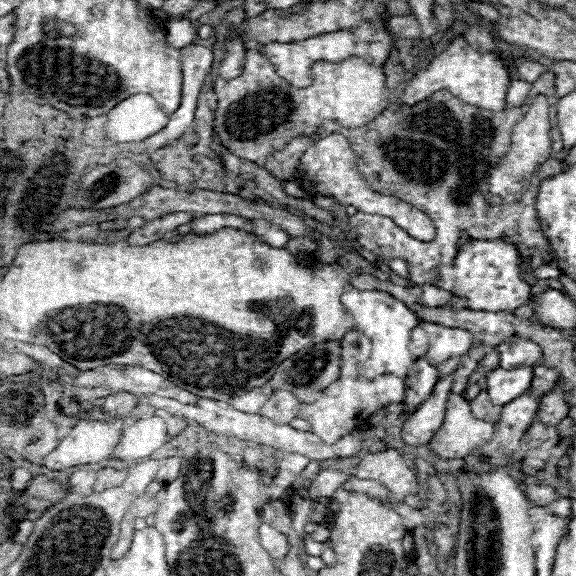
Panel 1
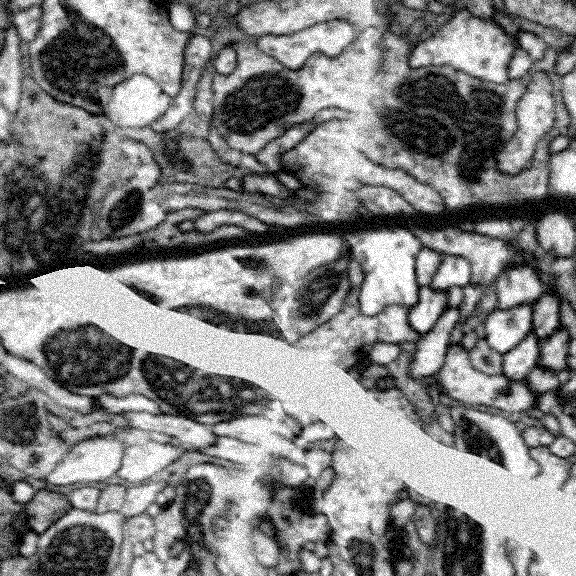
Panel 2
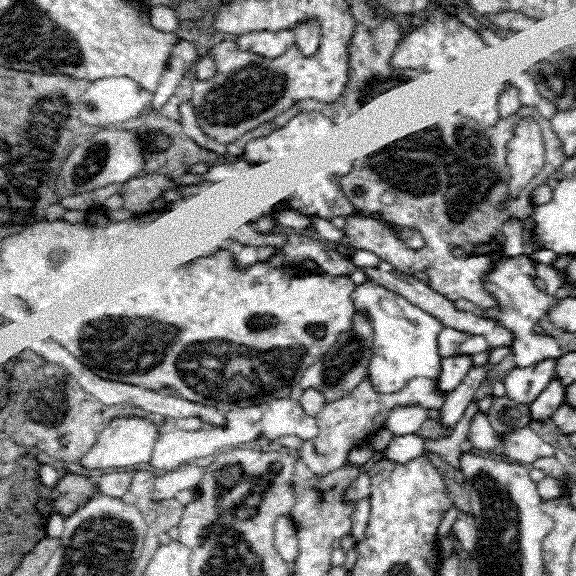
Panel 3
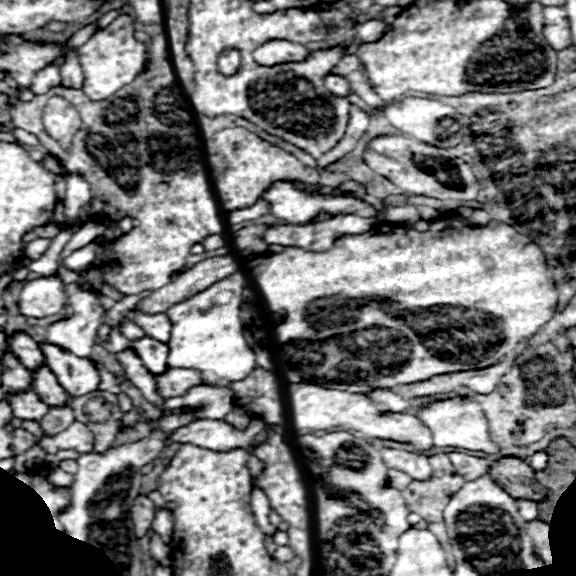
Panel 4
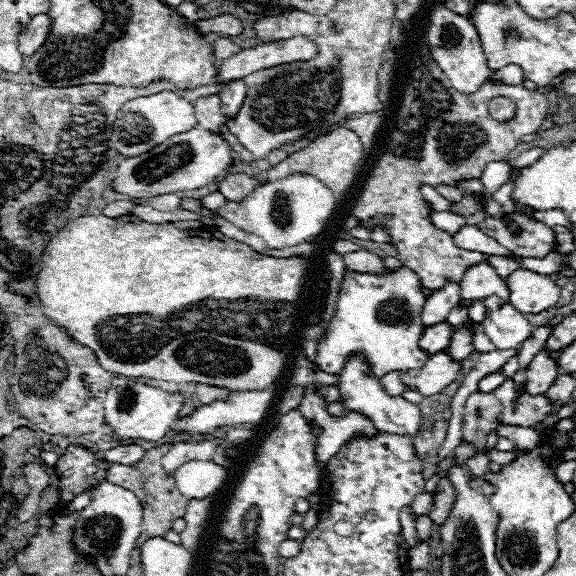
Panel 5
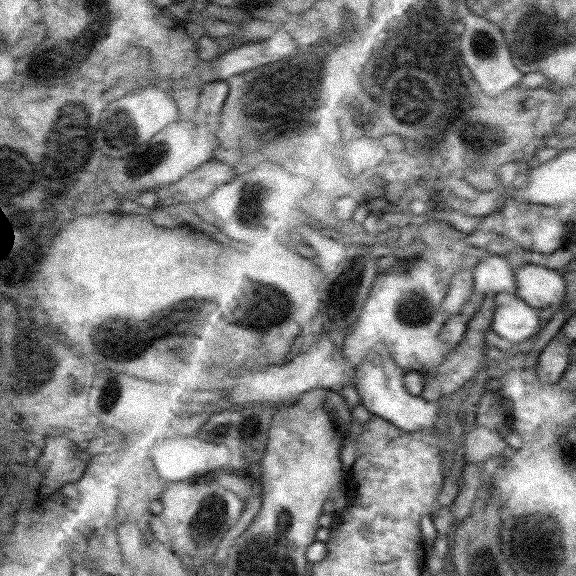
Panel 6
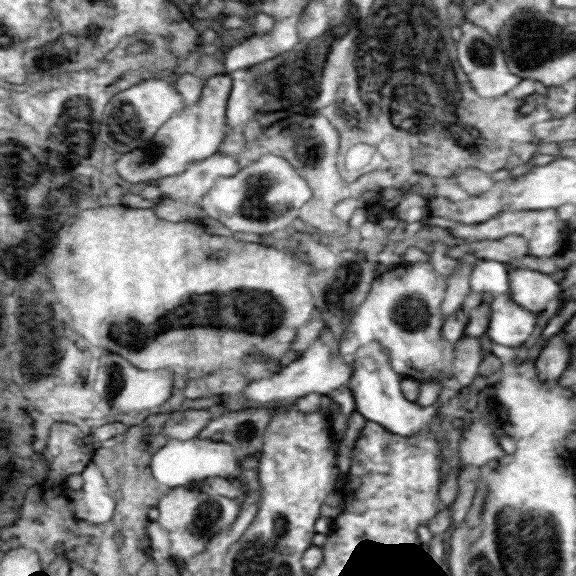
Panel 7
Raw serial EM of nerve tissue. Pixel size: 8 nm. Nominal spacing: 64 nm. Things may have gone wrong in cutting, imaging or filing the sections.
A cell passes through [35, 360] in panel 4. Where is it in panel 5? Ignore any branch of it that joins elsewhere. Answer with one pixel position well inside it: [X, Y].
[571, 329]

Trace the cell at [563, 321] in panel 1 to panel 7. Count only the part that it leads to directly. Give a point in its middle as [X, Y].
[527, 288]

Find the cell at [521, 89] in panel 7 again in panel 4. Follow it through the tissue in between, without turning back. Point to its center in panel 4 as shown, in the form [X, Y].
[48, 78]

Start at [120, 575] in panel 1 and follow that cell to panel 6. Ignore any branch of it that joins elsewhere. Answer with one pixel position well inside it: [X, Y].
[151, 561]

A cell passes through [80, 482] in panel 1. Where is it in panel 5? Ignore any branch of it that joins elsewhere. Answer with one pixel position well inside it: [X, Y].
[126, 456]

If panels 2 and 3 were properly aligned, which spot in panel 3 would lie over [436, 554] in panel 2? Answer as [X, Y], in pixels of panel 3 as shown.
[474, 566]

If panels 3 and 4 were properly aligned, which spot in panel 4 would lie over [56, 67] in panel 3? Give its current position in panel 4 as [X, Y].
[483, 93]

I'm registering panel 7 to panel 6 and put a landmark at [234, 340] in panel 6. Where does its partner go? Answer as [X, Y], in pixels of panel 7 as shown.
[231, 347]

